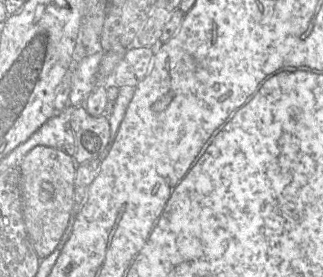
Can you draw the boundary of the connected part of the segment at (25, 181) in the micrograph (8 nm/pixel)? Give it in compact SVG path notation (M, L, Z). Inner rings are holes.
M36 146L23 159L21 171L22 214L27 234L42 260L59 244L74 206L77 164L63 149Z

